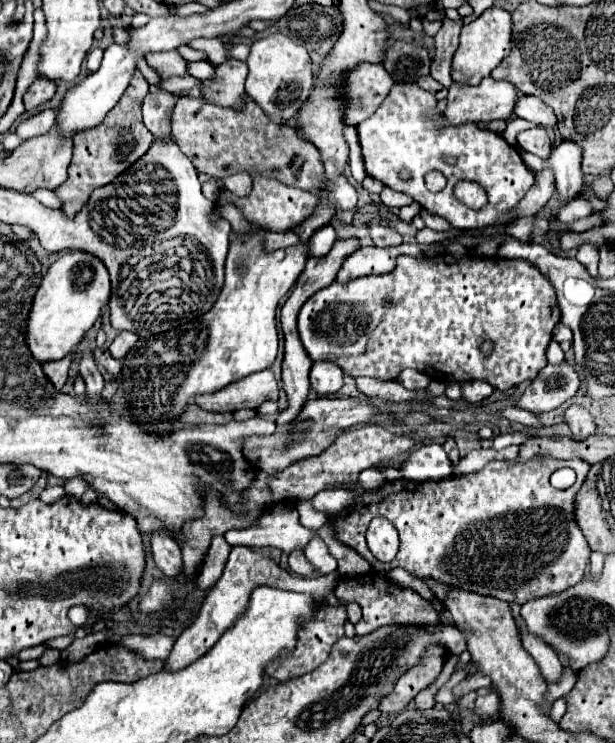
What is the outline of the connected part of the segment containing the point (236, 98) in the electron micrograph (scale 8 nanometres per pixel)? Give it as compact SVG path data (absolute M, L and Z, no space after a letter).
M227 60L215 66L215 74L201 82L201 98L221 108L241 110L247 104L245 94L247 64L239 60Z

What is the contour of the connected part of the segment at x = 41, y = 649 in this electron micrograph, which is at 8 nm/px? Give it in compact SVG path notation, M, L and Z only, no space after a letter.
M42 644L36 647L31 647L22 650L18 654L18 658L20 661L27 661L27 660L32 660L32 659L39 659L41 655L47 650L47 647Z

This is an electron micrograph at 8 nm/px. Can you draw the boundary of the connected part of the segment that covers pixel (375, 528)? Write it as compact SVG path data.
M375 518L367 528L367 546L372 553L381 553L382 562L390 562L399 549L399 534L385 518Z

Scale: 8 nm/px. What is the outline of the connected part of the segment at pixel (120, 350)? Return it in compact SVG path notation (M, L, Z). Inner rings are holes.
M119 332L119 336L109 344L111 356L117 358L117 360L125 358L125 354L133 348L133 344L135 344L137 340L139 340L139 336L133 334L133 332Z

